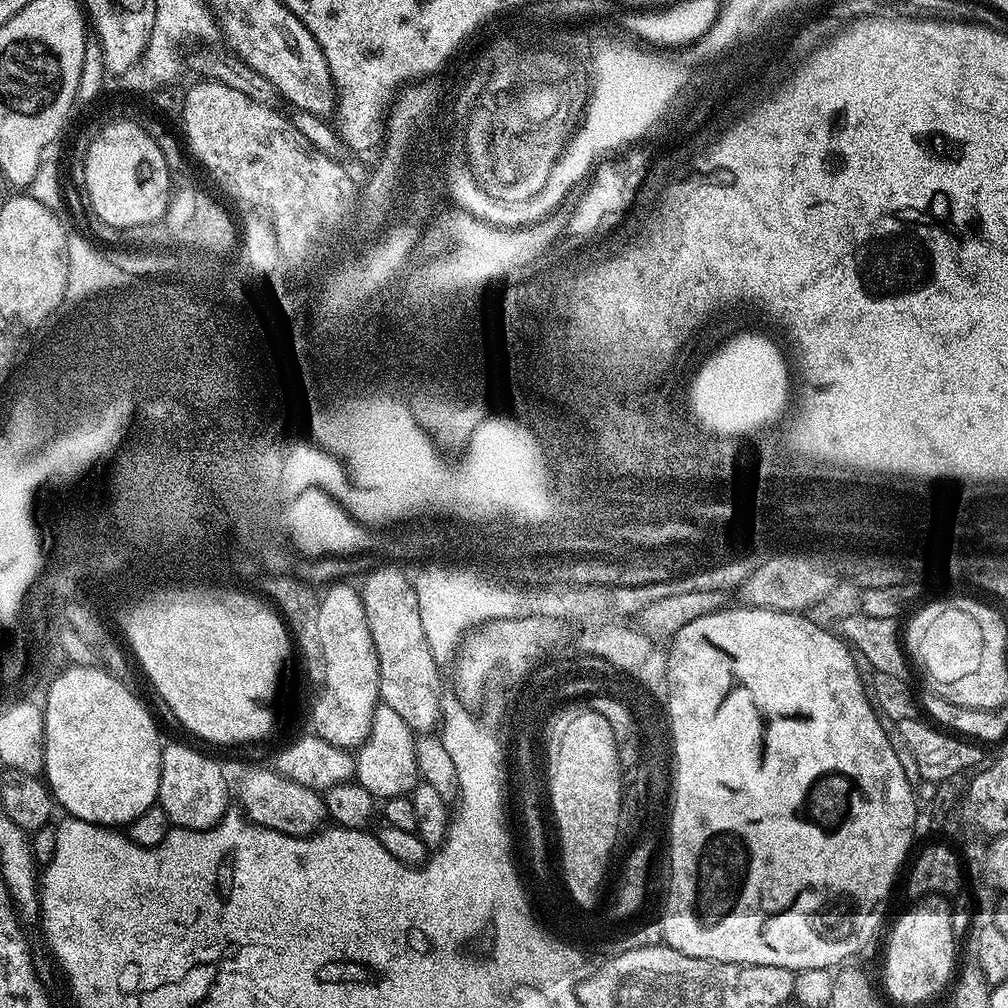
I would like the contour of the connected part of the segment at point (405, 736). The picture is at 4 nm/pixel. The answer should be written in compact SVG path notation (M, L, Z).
M381 703L376 709L372 723L372 735L355 753L355 779L377 798L408 796L421 779L419 764L416 761L417 737L401 716Z

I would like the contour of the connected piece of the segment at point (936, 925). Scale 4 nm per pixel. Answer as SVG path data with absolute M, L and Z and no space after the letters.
M943 896L923 897L893 922L884 948L884 988L890 999L900 1004L920 1004L953 983L956 932L952 929L952 908L948 903Z

